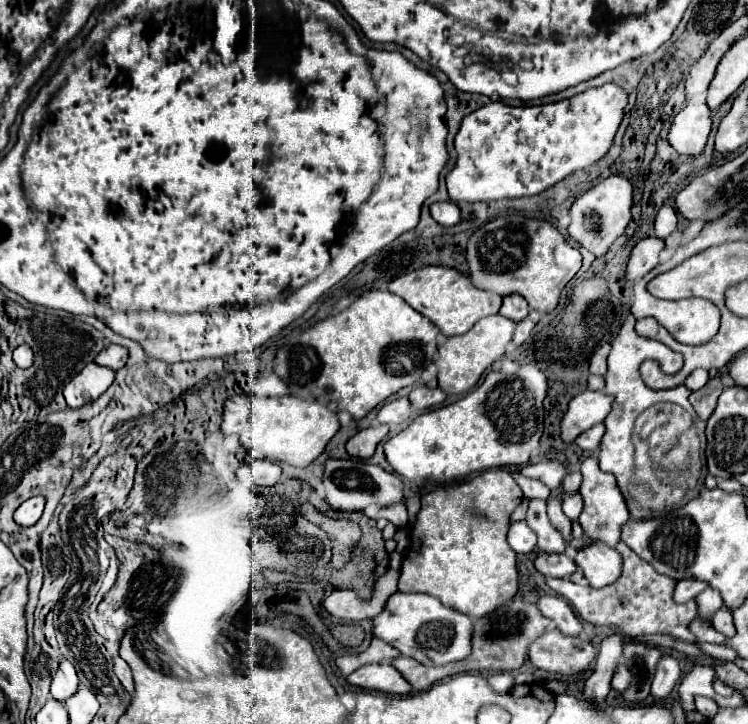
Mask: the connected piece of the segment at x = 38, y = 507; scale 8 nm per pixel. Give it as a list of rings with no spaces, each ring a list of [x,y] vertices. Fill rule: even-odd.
[[[32,497],[28,501],[24,501],[16,513],[14,513],[14,521],[22,527],[30,527],[30,525],[36,525],[40,515],[44,511],[44,497]]]

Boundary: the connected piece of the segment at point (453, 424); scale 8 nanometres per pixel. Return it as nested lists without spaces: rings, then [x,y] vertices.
[[[524,365],[514,375],[490,371],[484,381],[458,403],[416,417],[404,431],[384,443],[392,469],[416,483],[422,479],[460,479],[490,467],[526,465],[544,433],[542,401],[548,379],[536,365]]]

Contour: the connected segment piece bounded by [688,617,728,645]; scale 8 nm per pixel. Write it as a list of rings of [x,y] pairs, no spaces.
[[[694,619],[692,623],[688,623],[688,631],[696,637],[696,641],[706,641],[706,643],[714,643],[714,645],[724,645],[728,641],[728,637],[724,637],[722,633],[718,633],[710,621],[706,619]]]

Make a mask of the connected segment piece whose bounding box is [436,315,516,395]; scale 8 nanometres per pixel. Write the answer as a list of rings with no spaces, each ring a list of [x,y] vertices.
[[[492,315],[492,317],[484,317],[480,319],[468,333],[458,335],[458,337],[450,337],[440,349],[438,349],[438,359],[436,359],[436,367],[438,367],[438,387],[446,393],[452,395],[460,395],[470,391],[476,381],[482,377],[482,373],[498,359],[504,355],[506,345],[512,341],[516,323],[512,319],[506,319],[502,315]]]

